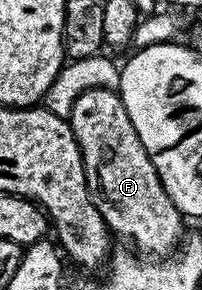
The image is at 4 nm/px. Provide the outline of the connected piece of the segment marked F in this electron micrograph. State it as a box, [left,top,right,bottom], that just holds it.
[70,88,185,258]

